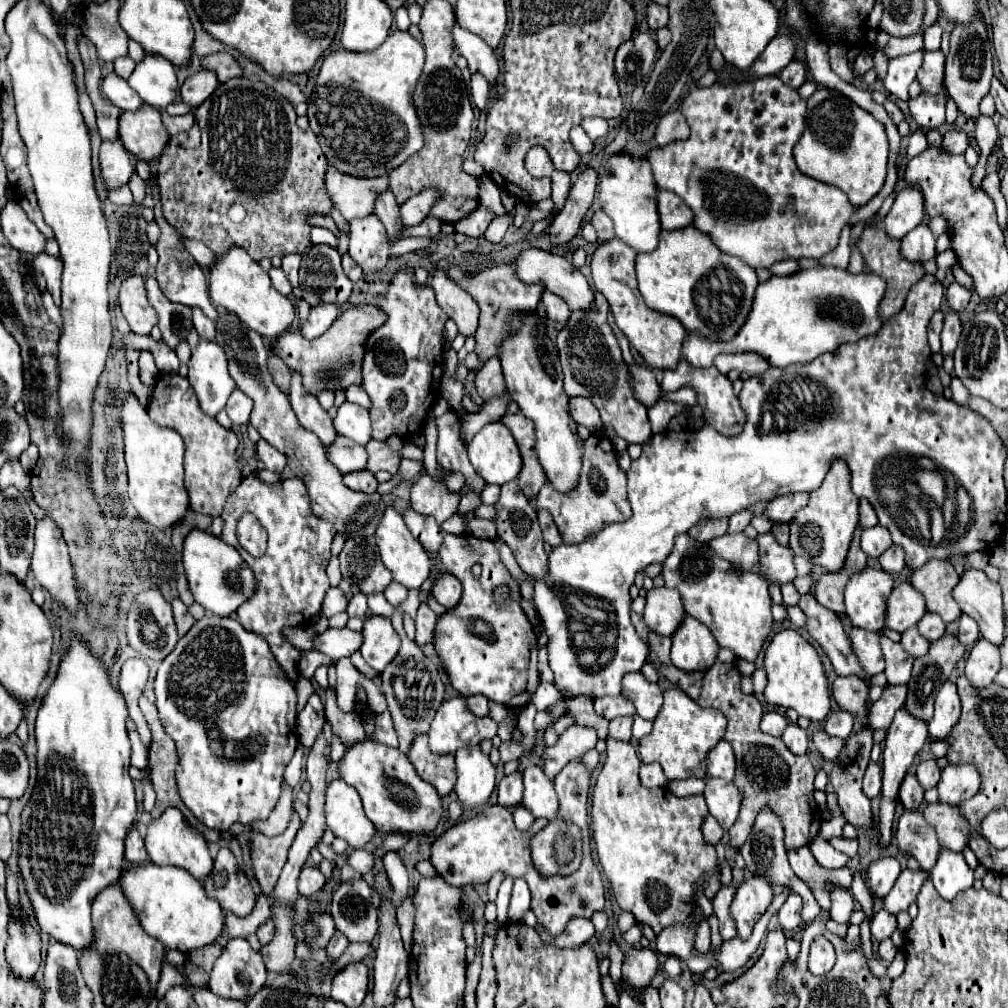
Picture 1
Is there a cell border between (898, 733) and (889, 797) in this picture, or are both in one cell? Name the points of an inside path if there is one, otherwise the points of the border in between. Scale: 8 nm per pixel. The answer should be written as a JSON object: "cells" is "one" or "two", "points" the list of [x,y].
{"cells":"one","points":[[894,766]]}

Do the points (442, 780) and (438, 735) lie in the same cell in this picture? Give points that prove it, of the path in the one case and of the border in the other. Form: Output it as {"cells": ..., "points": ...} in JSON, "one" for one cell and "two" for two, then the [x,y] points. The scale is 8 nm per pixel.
{"cells":"two","points":[[427,734],[429,750],[432,751],[432,753],[438,755],[454,755]]}

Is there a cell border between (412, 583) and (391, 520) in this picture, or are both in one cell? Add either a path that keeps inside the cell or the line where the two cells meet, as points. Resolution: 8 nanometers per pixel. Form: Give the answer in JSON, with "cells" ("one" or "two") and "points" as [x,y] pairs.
{"cells":"one","points":[[400,552]]}

